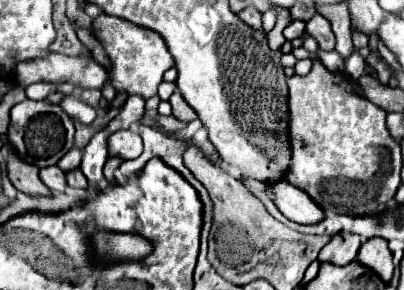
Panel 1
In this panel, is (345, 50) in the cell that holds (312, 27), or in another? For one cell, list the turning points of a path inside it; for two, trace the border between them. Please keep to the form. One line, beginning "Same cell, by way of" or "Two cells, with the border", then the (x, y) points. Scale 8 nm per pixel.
Two cells, with the border (316, 12), (323, 15), (331, 24), (331, 29), (336, 39), (335, 49)

